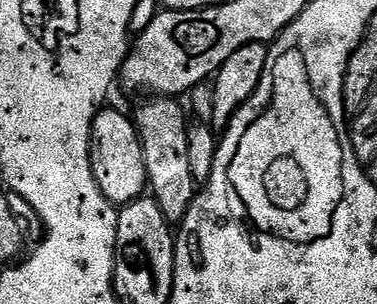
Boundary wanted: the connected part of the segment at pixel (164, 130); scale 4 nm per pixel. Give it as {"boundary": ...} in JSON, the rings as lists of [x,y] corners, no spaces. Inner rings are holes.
{"boundary":[[[151,97],[148,103],[133,111],[133,122],[145,153],[145,169],[150,194],[157,201],[161,213],[165,213],[168,223],[182,224],[189,205],[197,197],[197,184],[189,169],[189,141],[187,129],[189,119],[183,116],[176,100],[171,97]]]}

